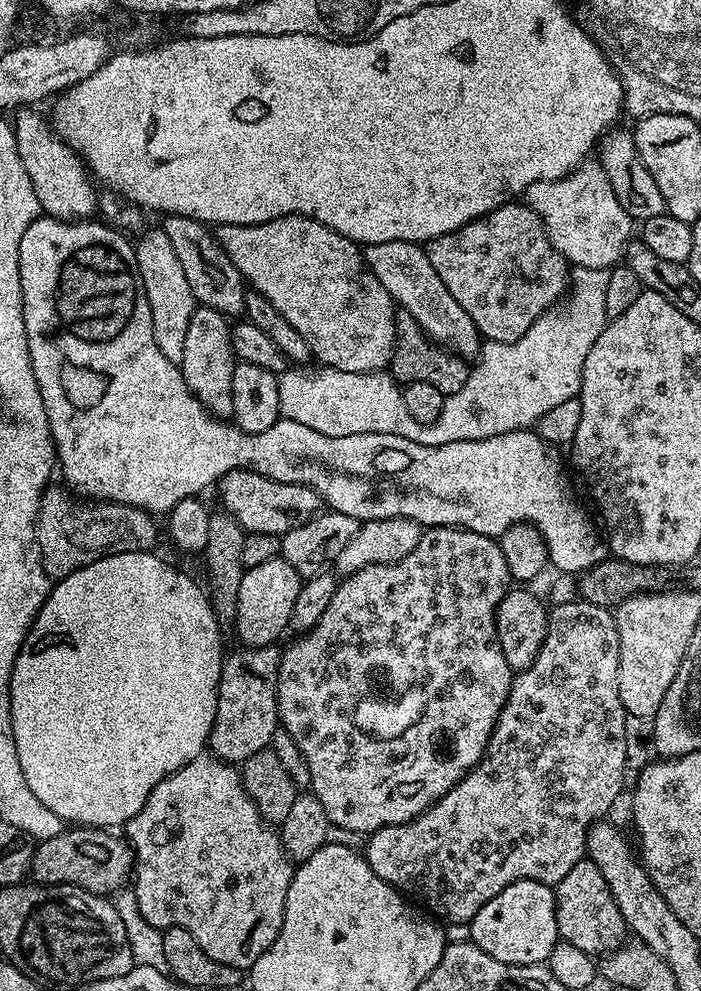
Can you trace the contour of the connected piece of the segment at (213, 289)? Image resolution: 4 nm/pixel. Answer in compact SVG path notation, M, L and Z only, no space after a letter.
M165 215L163 220L164 233L170 238L170 246L174 246L174 254L178 254L178 262L182 262L190 294L196 299L197 305L218 310L229 318L243 317L246 281L234 262L230 262L226 250L222 250L222 246L216 241L213 229L185 216Z

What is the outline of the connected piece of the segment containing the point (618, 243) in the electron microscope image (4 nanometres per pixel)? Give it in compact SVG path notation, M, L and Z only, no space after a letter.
M585 162L557 180L534 182L524 191L523 199L534 210L534 214L542 218L544 233L550 238L554 250L562 253L569 265L611 270L625 259L626 249L634 236L634 222L626 214L626 210L622 210L622 202L618 202L614 186L610 186L610 178L606 178L606 170L600 163Z

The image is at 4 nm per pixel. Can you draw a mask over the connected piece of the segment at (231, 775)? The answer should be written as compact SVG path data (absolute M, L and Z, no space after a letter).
M211 751L200 752L193 760L186 762L186 766L182 766L177 772L158 782L158 786L154 786L142 810L128 820L126 839L132 845L134 884L136 880L134 891L138 900L138 910L142 910L142 918L150 926L161 930L170 927L186 929L190 934L194 934L194 942L198 942L198 946L202 946L202 950L206 950L210 958L214 958L219 964L225 964L227 968L237 970L251 969L252 964L258 962L258 958L262 958L264 951L274 942L274 938L278 938L280 928L284 924L286 890L290 890L294 864L281 844L279 831L261 816L256 803L248 797L248 792L244 789L244 781L240 779L239 767L229 764L226 760L220 760L212 755Z

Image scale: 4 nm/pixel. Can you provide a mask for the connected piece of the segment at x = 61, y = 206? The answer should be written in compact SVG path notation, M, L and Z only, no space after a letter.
M24 106L15 116L18 154L22 158L22 166L26 166L26 174L30 174L34 194L38 194L41 213L55 220L69 222L95 217L98 212L98 188L83 159L60 139L50 127L49 121L47 124L36 110Z

